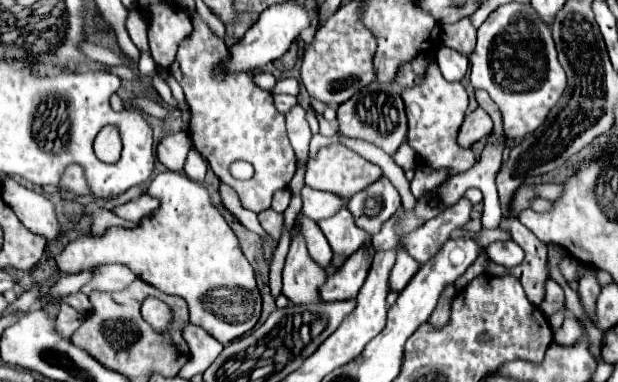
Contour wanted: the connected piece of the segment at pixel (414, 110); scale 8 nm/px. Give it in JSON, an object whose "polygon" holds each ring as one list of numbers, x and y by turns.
{"polygon":[[432,63,426,71,426,79,418,87,410,87,402,91,402,99,408,115,408,145,418,153,424,165,430,169,446,169,448,177,464,173,472,165,476,165,474,149,464,149,458,143,458,131,464,121,464,113,468,109,468,93,460,83,450,83,442,77,436,63]]}

